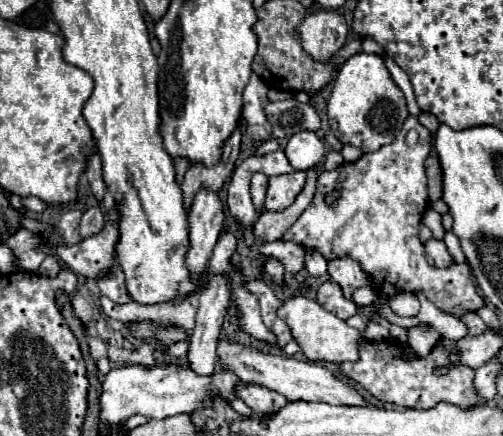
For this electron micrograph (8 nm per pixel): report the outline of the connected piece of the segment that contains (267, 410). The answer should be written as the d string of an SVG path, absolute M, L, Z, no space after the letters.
M240 384L240 386L236 386L236 396L240 400L244 400L258 416L272 414L288 402L282 394L278 394L274 390L268 390L264 386L258 386L258 384Z

